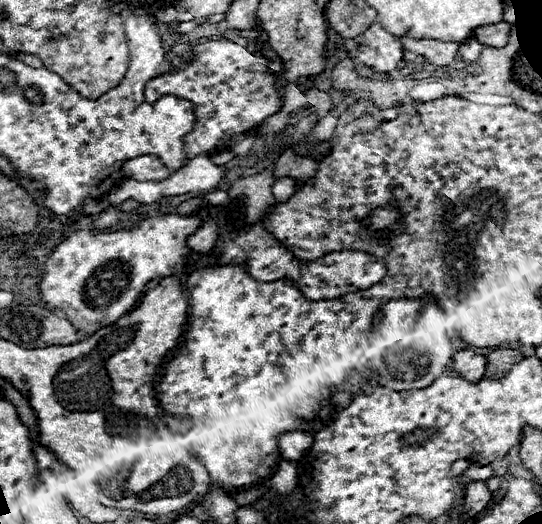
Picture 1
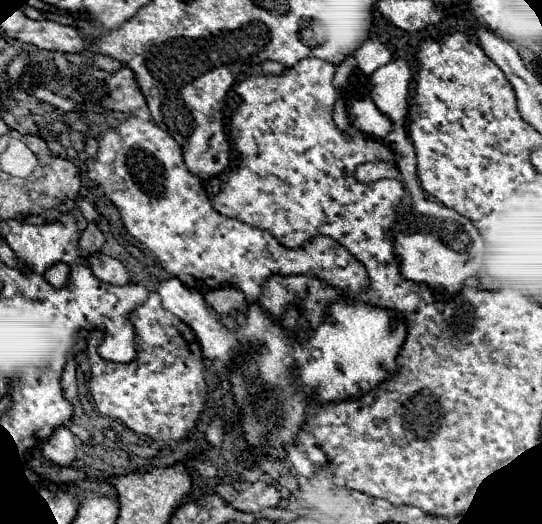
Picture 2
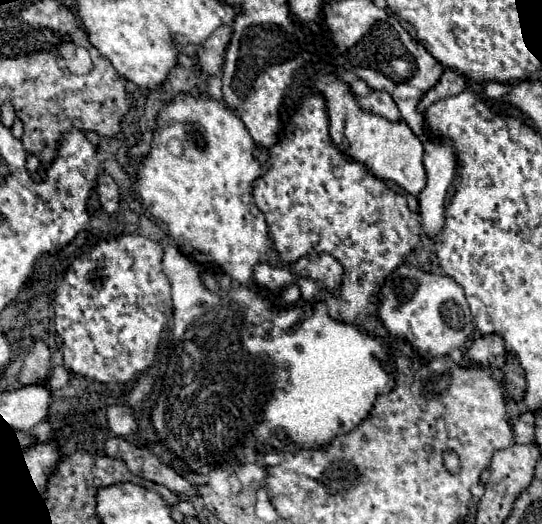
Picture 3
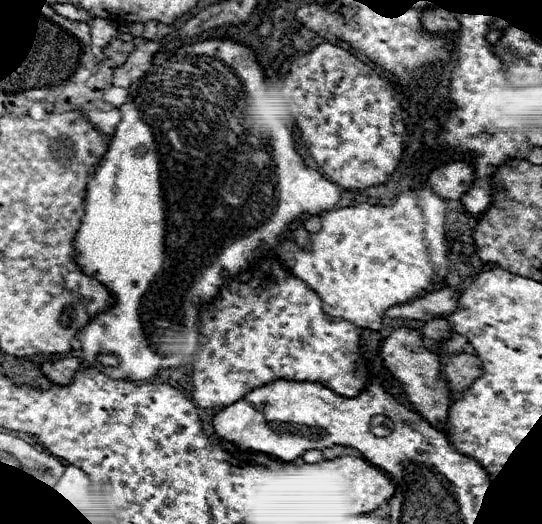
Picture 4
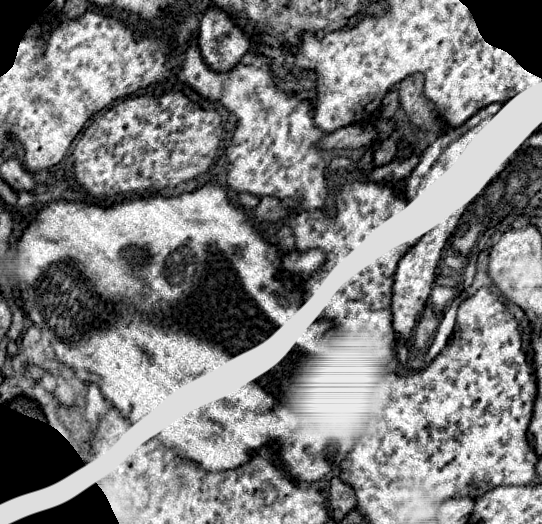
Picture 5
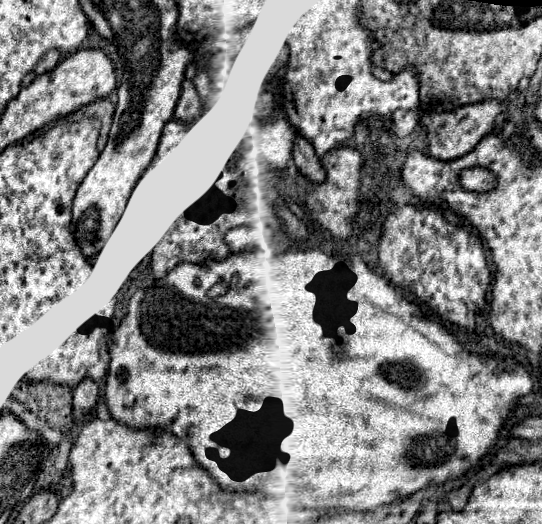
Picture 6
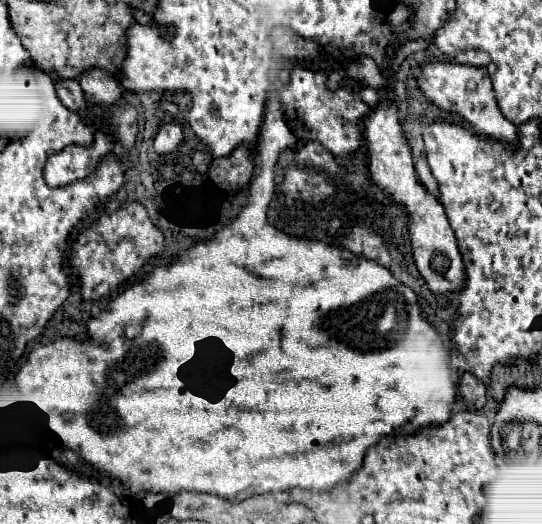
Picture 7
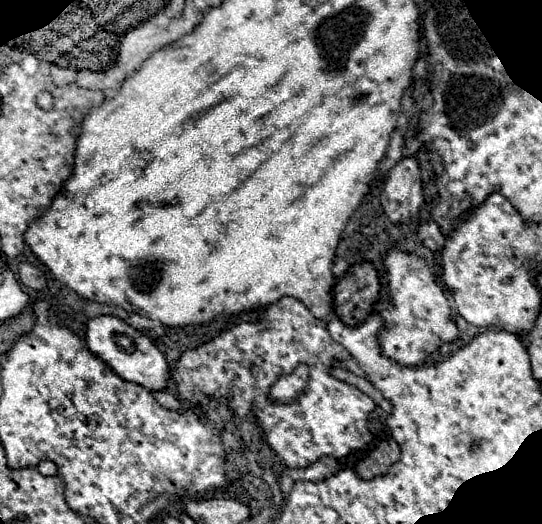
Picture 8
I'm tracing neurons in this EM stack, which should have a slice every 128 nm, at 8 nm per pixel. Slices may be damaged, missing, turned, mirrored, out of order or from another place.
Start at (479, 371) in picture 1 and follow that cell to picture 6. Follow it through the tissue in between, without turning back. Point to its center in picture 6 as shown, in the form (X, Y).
(84, 395)

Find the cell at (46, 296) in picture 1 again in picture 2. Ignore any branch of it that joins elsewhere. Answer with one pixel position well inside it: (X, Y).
(165, 206)

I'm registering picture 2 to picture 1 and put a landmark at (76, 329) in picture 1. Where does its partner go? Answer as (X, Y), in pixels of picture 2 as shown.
(138, 104)

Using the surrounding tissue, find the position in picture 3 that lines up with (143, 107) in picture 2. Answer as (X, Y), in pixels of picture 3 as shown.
(216, 69)

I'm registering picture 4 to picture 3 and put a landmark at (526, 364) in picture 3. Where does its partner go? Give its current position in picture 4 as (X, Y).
(22, 380)

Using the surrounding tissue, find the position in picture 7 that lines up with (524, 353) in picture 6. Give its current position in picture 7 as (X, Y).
(24, 341)

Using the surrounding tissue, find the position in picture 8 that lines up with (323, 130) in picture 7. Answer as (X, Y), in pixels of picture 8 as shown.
(305, 400)

